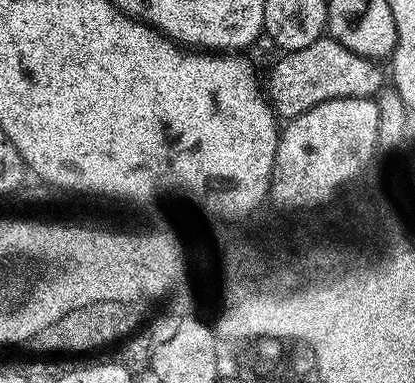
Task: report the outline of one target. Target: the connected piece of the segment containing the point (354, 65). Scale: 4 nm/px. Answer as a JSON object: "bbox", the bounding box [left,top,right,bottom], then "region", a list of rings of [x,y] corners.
{"bbox":[264,37,388,121],"region":[[[329,37],[317,39],[312,41],[312,45],[304,45],[304,49],[288,51],[277,57],[279,59],[270,67],[270,76],[267,79],[265,76],[264,94],[270,100],[275,115],[286,121],[330,99],[374,99],[382,82],[388,79],[387,72],[386,75],[382,72],[381,62],[360,57],[360,53],[344,49],[344,45]]]}

